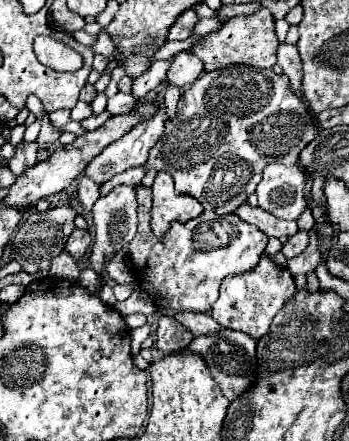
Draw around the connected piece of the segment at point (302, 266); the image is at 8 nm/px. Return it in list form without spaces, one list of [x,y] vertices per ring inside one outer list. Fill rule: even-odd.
[[[314,228],[308,234],[310,234],[308,248],[300,256],[288,260],[288,270],[290,270],[292,276],[296,276],[296,274],[308,274],[308,272],[316,270],[316,266],[318,266],[318,246],[314,244]]]

